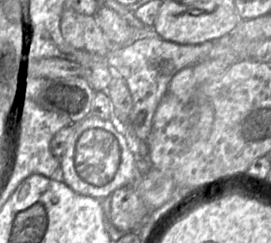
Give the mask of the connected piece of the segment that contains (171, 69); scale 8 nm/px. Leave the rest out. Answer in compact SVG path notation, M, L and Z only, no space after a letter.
M149 37L121 46L104 57L116 76L124 80L132 96L133 106L129 115L128 126L123 129L129 136L131 143L132 141L147 141L154 114L159 103L168 92L172 77L185 67L210 60L207 59L207 54L214 44L214 41L206 41L196 45L182 45L163 40L161 37Z

